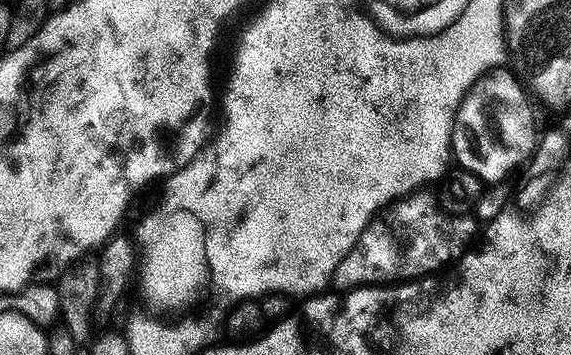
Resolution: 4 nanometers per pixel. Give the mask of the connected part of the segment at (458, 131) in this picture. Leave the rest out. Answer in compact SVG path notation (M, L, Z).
M498 68L489 71L465 93L453 126L451 154L456 165L485 184L504 183L504 178L516 166L521 168L528 163L539 141L533 106L529 103L530 95L522 79L508 70Z

